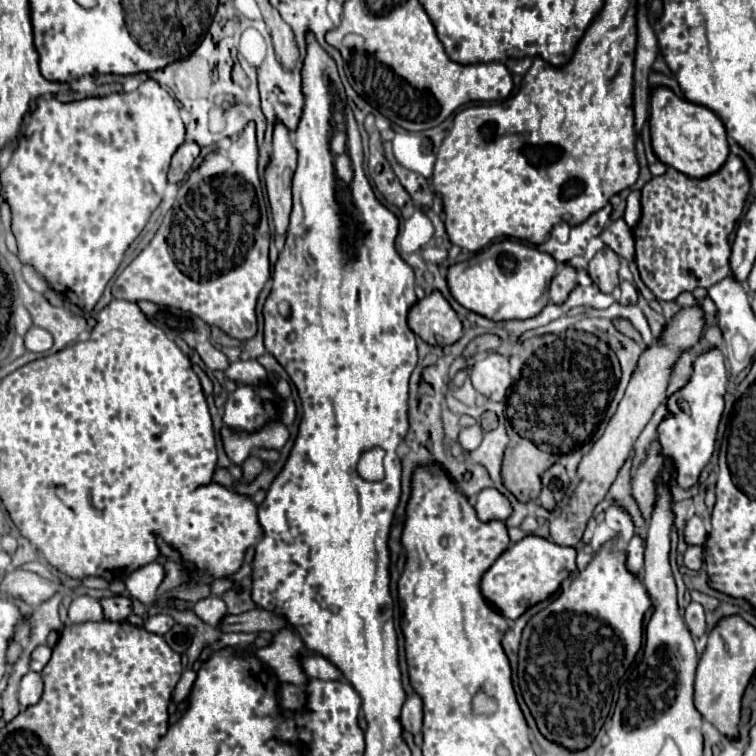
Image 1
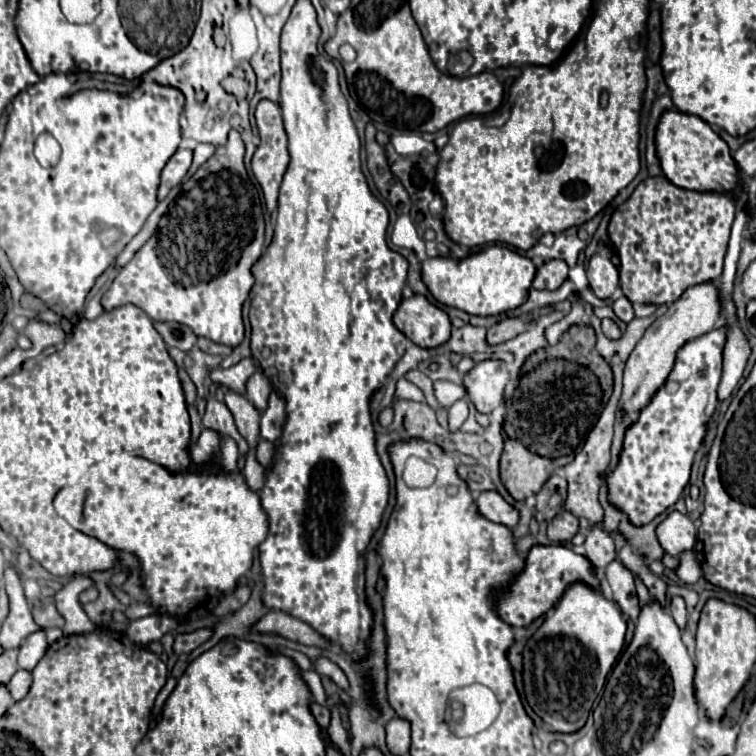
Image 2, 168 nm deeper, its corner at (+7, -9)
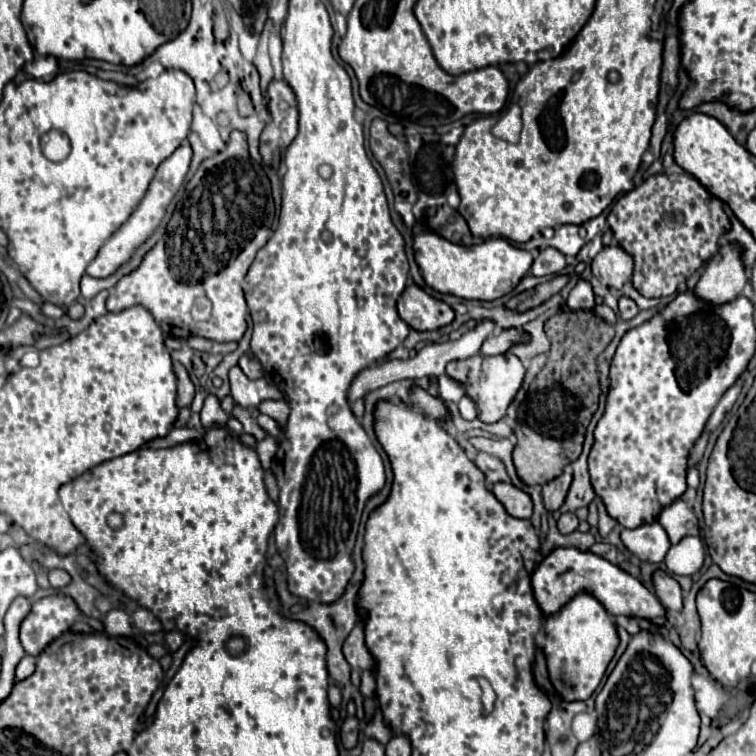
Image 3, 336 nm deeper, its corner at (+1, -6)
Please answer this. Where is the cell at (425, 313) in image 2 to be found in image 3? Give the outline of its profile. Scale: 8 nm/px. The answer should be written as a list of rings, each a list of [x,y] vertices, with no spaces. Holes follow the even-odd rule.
[[[411,284],[403,290],[397,302],[399,316],[415,330],[437,330],[453,322],[453,310],[441,300],[429,296],[417,284]]]

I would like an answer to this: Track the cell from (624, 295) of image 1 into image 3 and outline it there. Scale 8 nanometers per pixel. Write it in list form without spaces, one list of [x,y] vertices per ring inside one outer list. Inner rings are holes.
[[[627,296],[619,298],[619,314],[623,320],[631,320],[637,312],[639,312],[639,308],[631,298],[627,298]]]

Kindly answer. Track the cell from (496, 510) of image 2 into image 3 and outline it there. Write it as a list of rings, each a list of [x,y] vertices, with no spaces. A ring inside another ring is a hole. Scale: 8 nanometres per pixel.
[[[497,482],[493,488],[493,494],[497,496],[497,500],[505,506],[505,510],[515,516],[515,518],[531,518],[533,512],[533,502],[531,496],[519,488],[515,488],[513,484],[507,482]]]

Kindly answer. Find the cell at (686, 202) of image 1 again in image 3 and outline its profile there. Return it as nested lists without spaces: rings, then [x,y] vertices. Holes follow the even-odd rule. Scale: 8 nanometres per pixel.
[[[679,170],[673,174],[649,176],[641,186],[621,196],[609,212],[609,226],[619,246],[635,260],[633,286],[647,298],[661,298],[675,294],[677,286],[717,252],[717,238],[729,230],[729,218],[719,198],[713,198],[695,176]]]

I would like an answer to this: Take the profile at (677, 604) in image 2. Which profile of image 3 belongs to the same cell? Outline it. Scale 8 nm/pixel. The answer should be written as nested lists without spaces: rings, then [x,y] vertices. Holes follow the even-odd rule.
[[[655,570],[653,572],[653,588],[655,596],[667,610],[681,610],[683,608],[683,594],[681,586],[675,578],[671,578],[665,570]]]

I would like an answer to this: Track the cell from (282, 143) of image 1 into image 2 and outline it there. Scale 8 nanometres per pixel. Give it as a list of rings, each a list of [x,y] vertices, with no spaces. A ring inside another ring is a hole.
[[[261,101],[257,105],[257,111],[255,111],[255,119],[257,119],[257,129],[259,129],[259,135],[261,135],[261,145],[257,147],[255,155],[253,155],[253,175],[257,179],[257,183],[261,185],[263,189],[263,195],[265,195],[265,203],[267,203],[267,211],[269,213],[275,213],[277,211],[277,197],[279,197],[279,187],[281,187],[281,181],[283,181],[283,175],[285,175],[285,169],[289,165],[289,153],[287,153],[287,135],[285,135],[285,129],[283,129],[283,119],[281,119],[281,107],[277,103],[271,103],[271,101]]]

